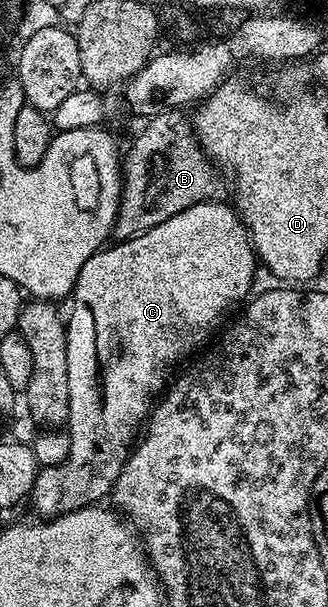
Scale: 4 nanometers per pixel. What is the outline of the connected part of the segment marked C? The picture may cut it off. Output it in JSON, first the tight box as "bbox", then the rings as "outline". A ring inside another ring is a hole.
{"bbox":[29,202,257,520],"outline":[[[204,202],[189,206],[189,210],[181,210],[181,214],[173,214],[173,218],[169,218],[169,222],[161,222],[161,226],[153,226],[147,232],[140,232],[132,236],[130,240],[115,242],[100,251],[94,252],[85,262],[85,266],[81,266],[81,274],[77,278],[74,293],[69,300],[69,303],[71,303],[71,317],[68,315],[65,320],[67,325],[66,358],[68,359],[69,377],[69,418],[66,425],[70,434],[70,454],[68,460],[63,464],[59,464],[57,467],[45,467],[36,473],[34,486],[31,488],[29,497],[29,505],[31,504],[34,512],[39,515],[36,517],[43,520],[55,519],[65,513],[96,505],[103,501],[101,499],[106,495],[107,497],[110,495],[124,462],[130,456],[131,447],[138,430],[148,419],[157,397],[164,391],[165,385],[172,375],[171,368],[176,367],[175,369],[178,369],[188,357],[198,353],[200,351],[198,348],[210,338],[211,331],[215,327],[218,329],[224,323],[223,315],[235,303],[238,305],[248,299],[249,289],[252,287],[254,278],[257,275],[257,257],[254,248],[251,246],[251,238],[247,235],[247,227],[239,221],[239,213],[235,211],[234,207],[227,205],[226,208],[223,204],[215,203]]]}

